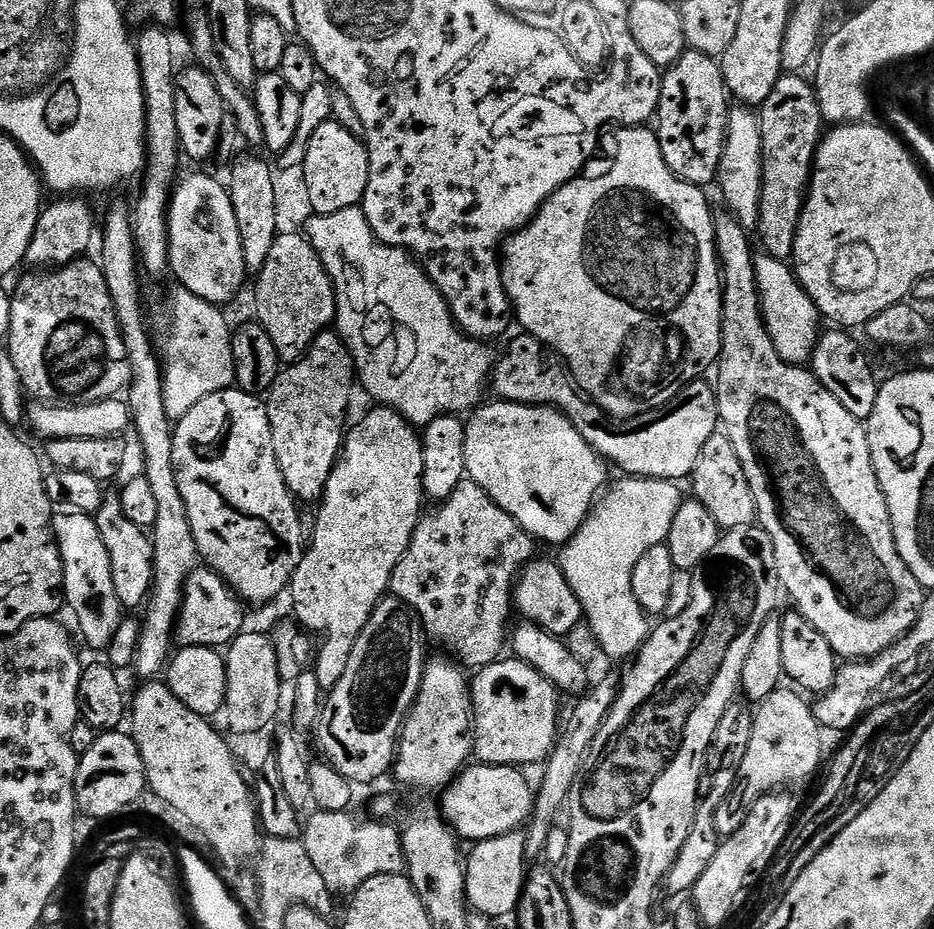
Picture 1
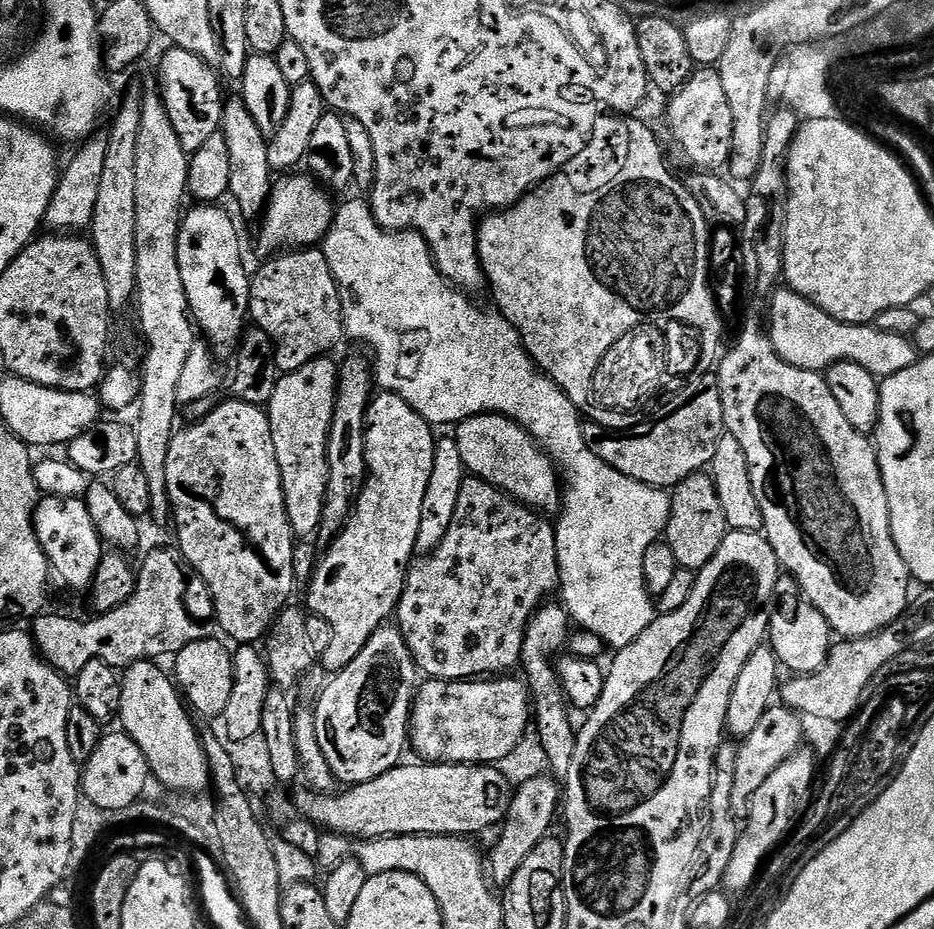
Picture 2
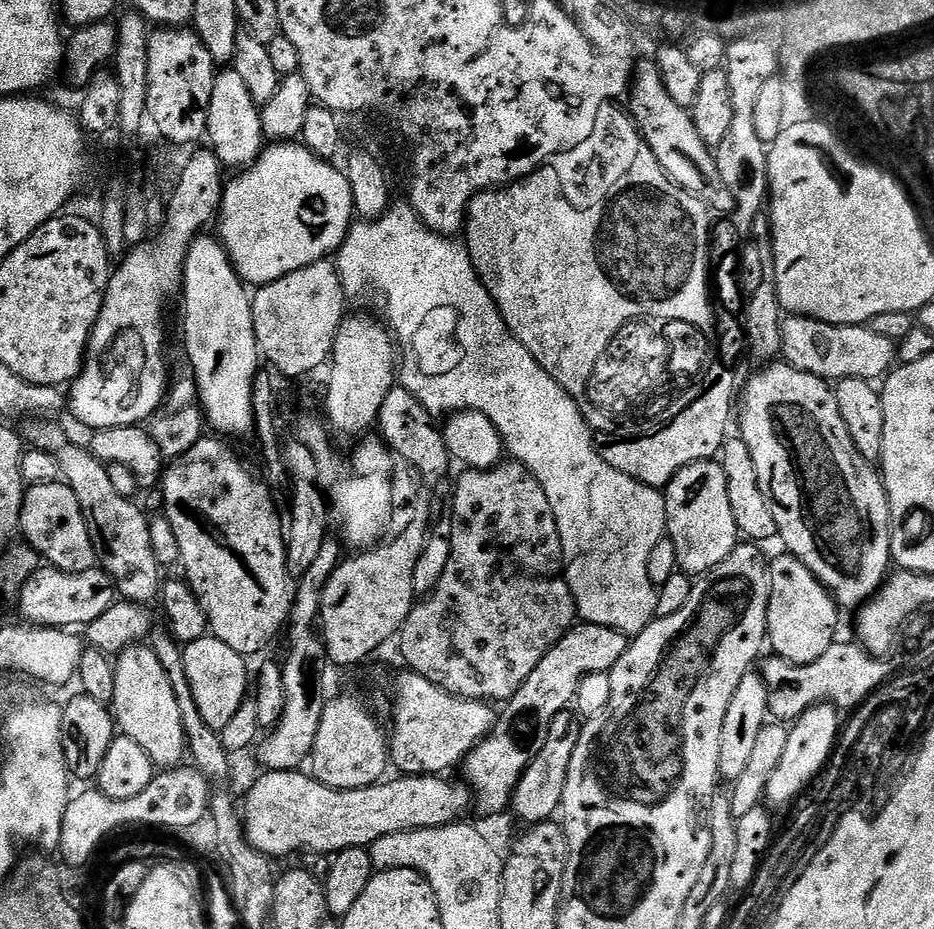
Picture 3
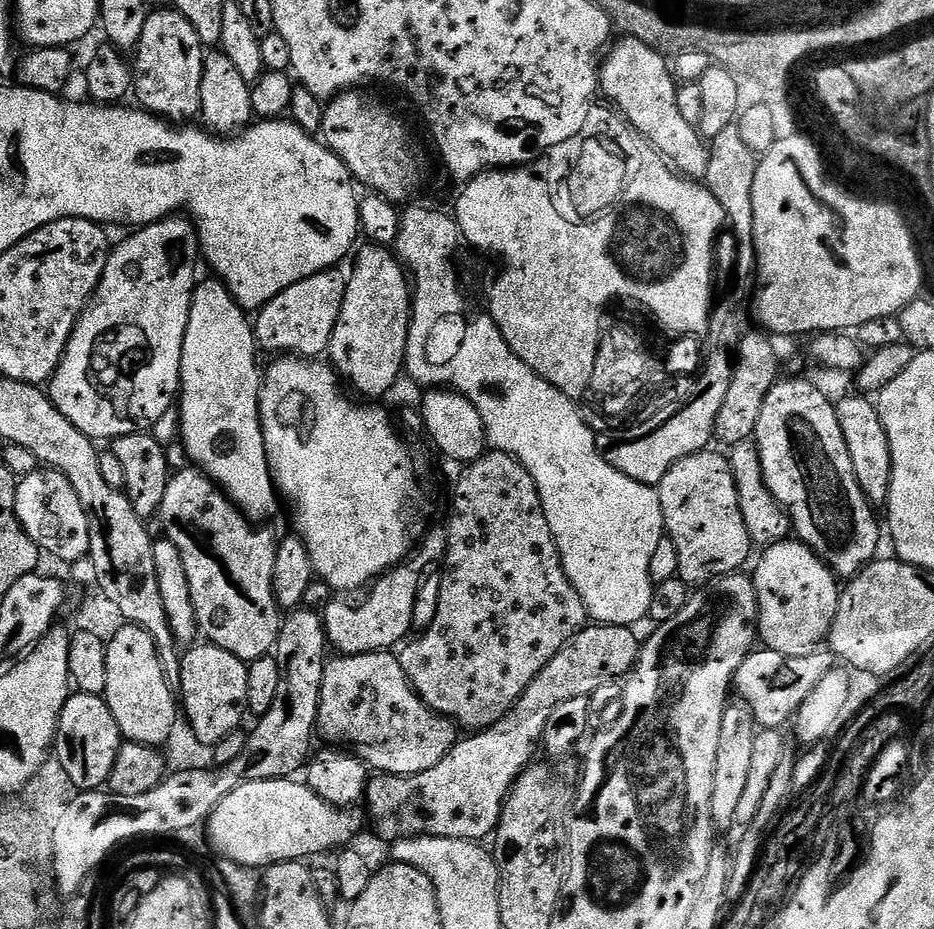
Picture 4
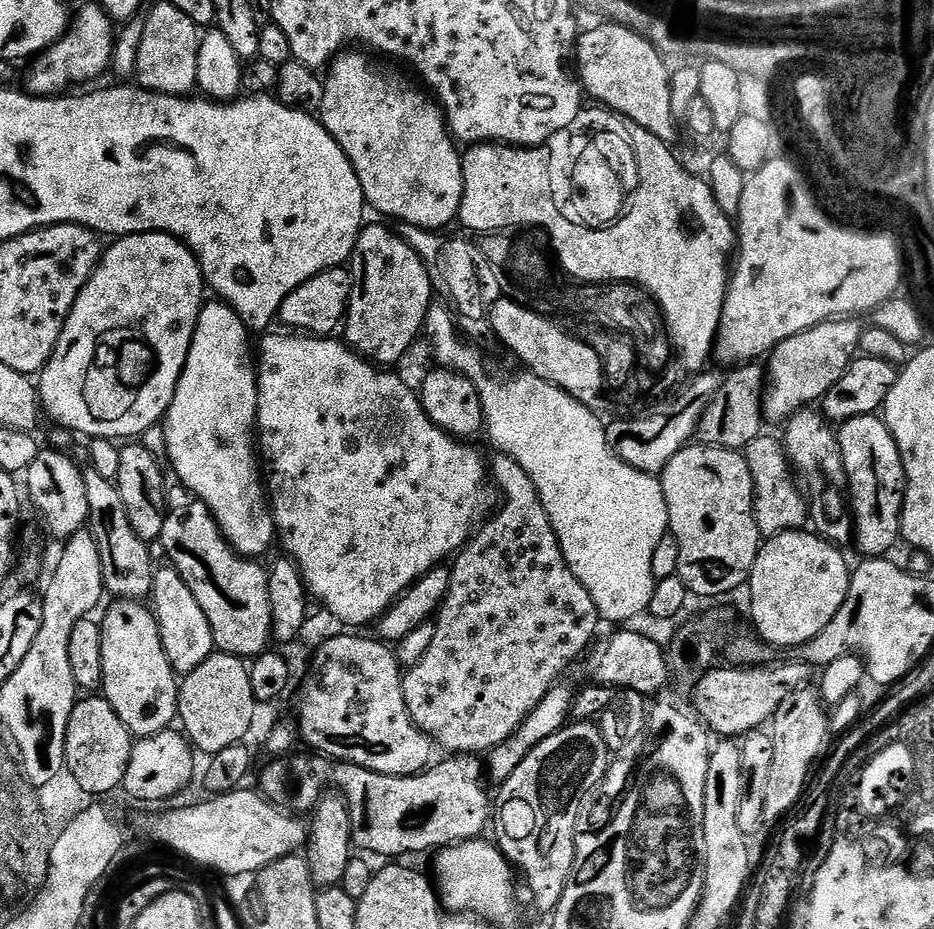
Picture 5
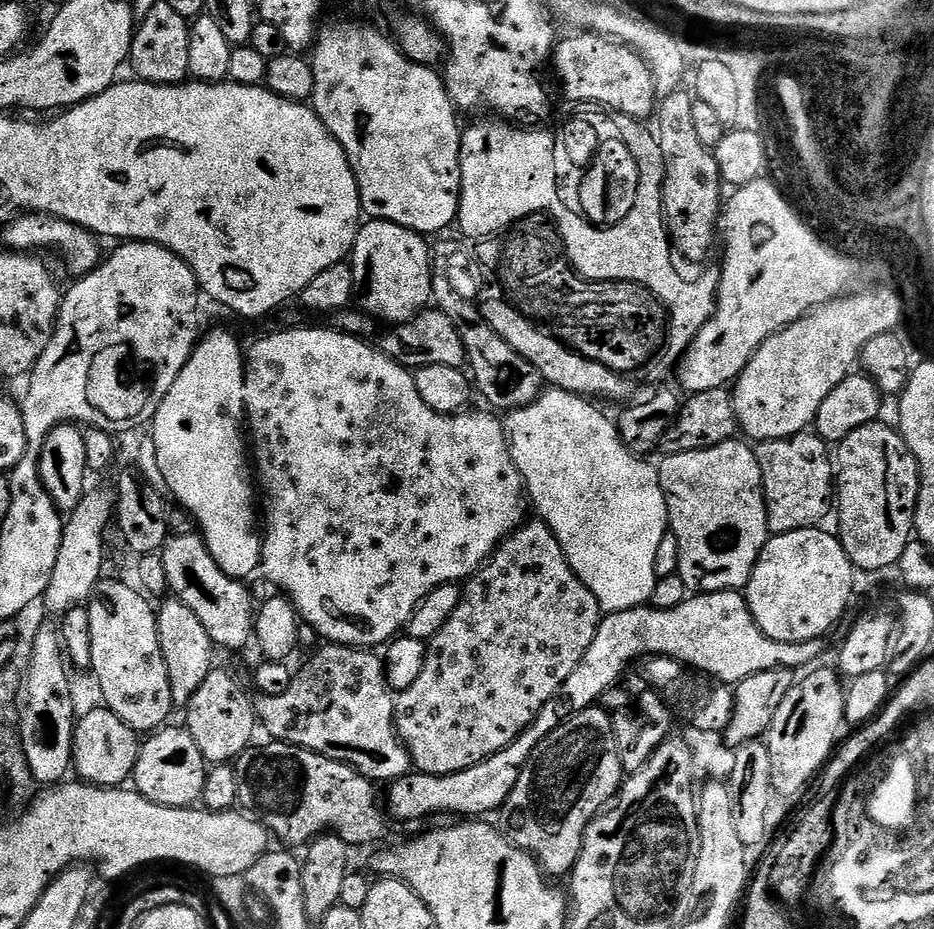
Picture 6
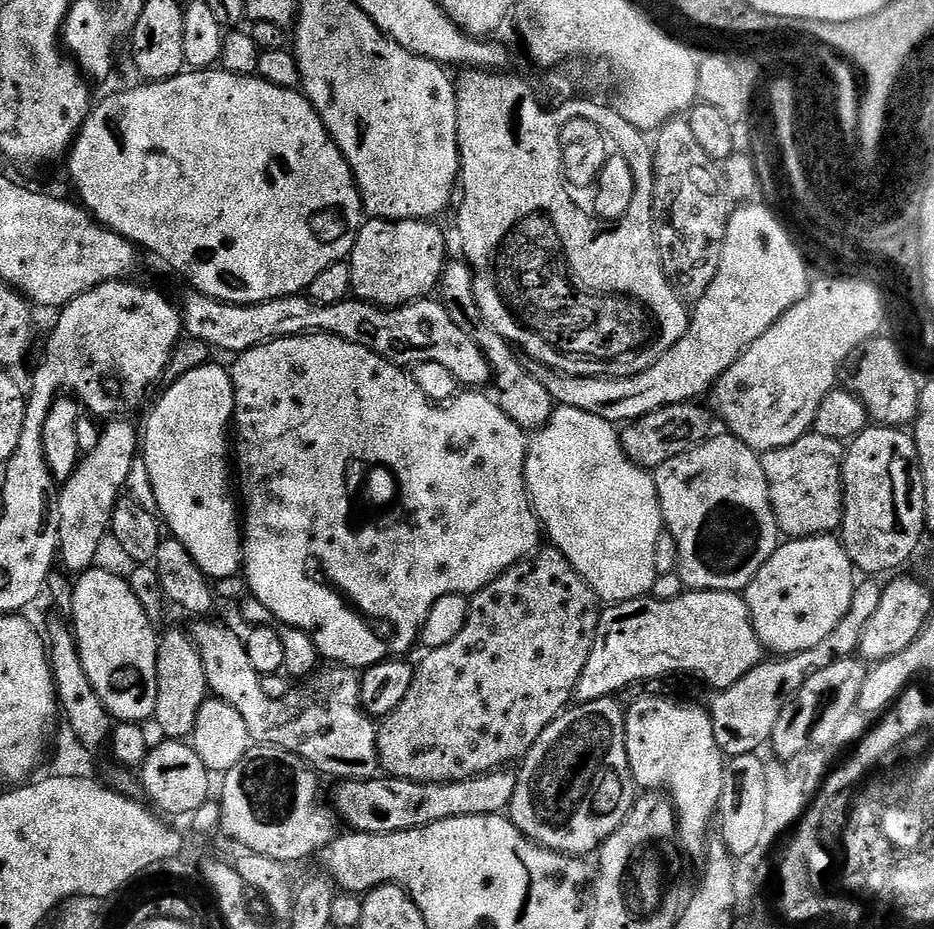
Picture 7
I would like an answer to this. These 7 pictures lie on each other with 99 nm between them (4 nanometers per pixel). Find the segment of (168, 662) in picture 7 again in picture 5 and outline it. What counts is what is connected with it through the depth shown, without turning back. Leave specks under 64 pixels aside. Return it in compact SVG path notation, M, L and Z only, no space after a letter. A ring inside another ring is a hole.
M171 566L157 567L152 573L152 590L150 607L156 616L158 630L162 638L162 650L166 650L166 658L170 666L181 677L189 676L206 658L217 651L214 634L210 630L210 622L206 622L206 614L202 614L202 606L190 594L186 582L182 582L182 574Z

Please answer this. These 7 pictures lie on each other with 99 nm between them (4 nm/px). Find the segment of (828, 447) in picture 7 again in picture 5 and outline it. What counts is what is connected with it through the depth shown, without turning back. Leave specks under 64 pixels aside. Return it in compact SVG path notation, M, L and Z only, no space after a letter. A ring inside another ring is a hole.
M761 434L743 449L754 482L754 518L761 537L777 536L783 532L803 529L809 523L808 502L794 475L794 469L784 451L784 445L768 434Z

